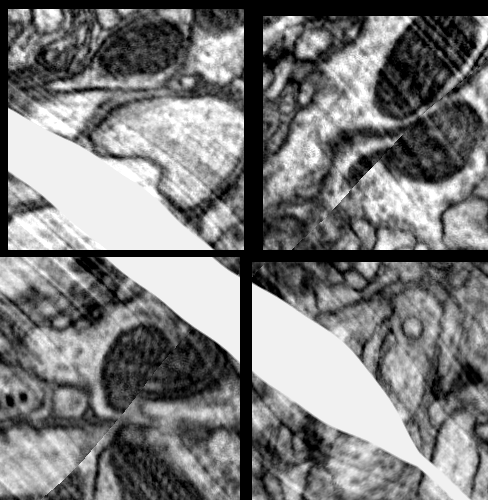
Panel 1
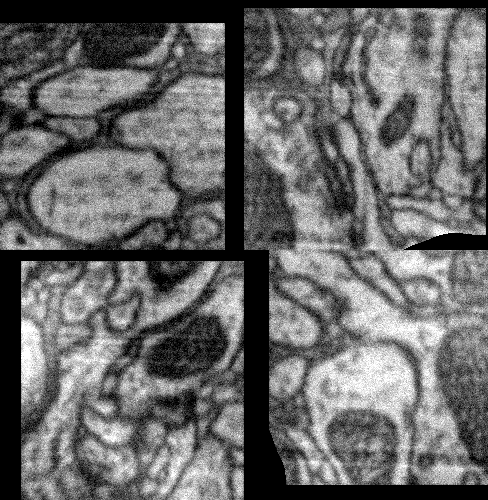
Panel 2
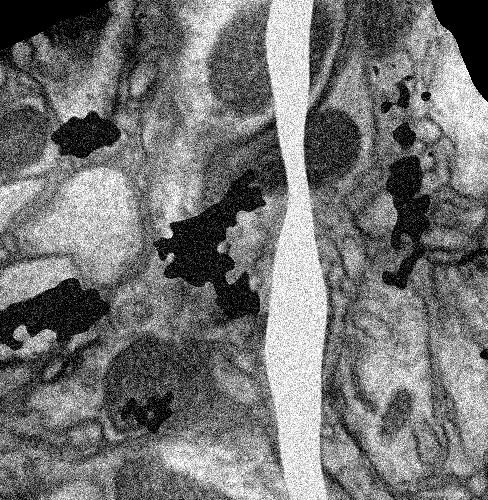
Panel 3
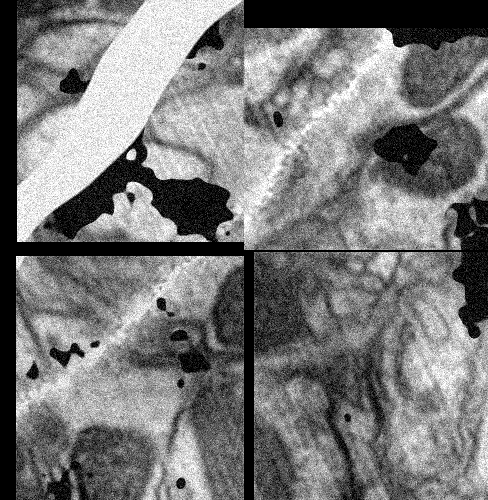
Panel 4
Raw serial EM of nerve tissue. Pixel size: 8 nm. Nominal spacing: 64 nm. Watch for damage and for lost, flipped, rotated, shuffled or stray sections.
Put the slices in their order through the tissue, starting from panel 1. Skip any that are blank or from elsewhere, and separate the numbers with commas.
1, 4, 3, 2

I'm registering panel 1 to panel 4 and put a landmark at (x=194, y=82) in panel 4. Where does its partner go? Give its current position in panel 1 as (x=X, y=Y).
(x=147, y=102)

